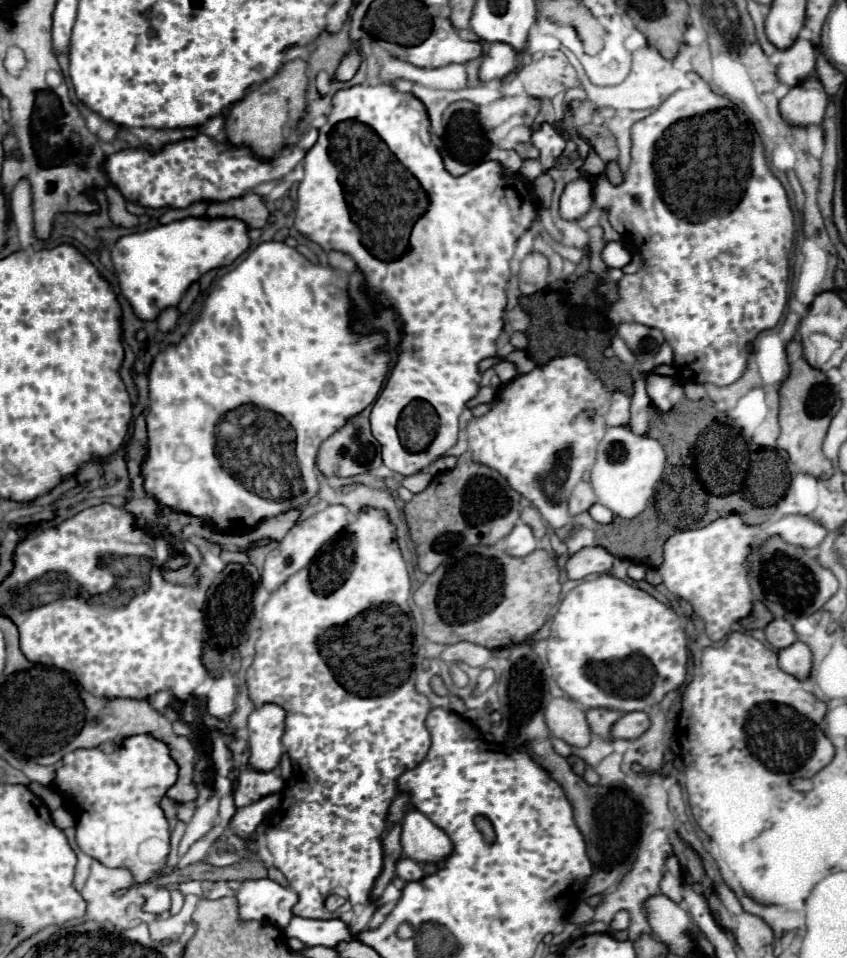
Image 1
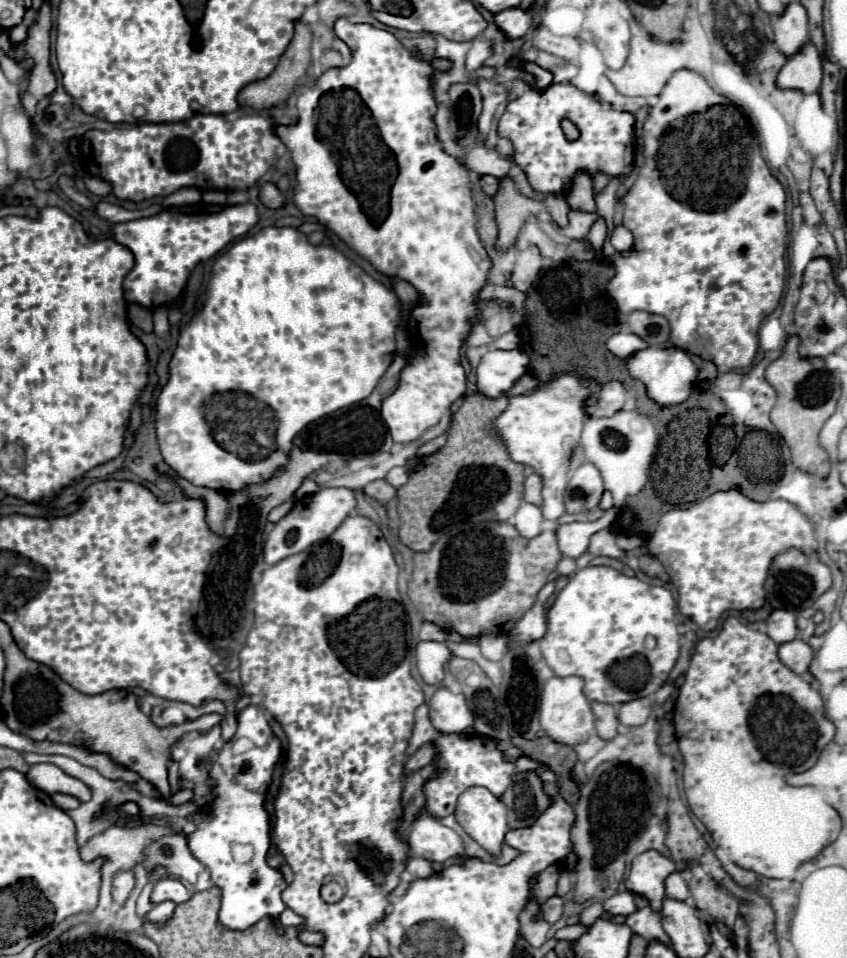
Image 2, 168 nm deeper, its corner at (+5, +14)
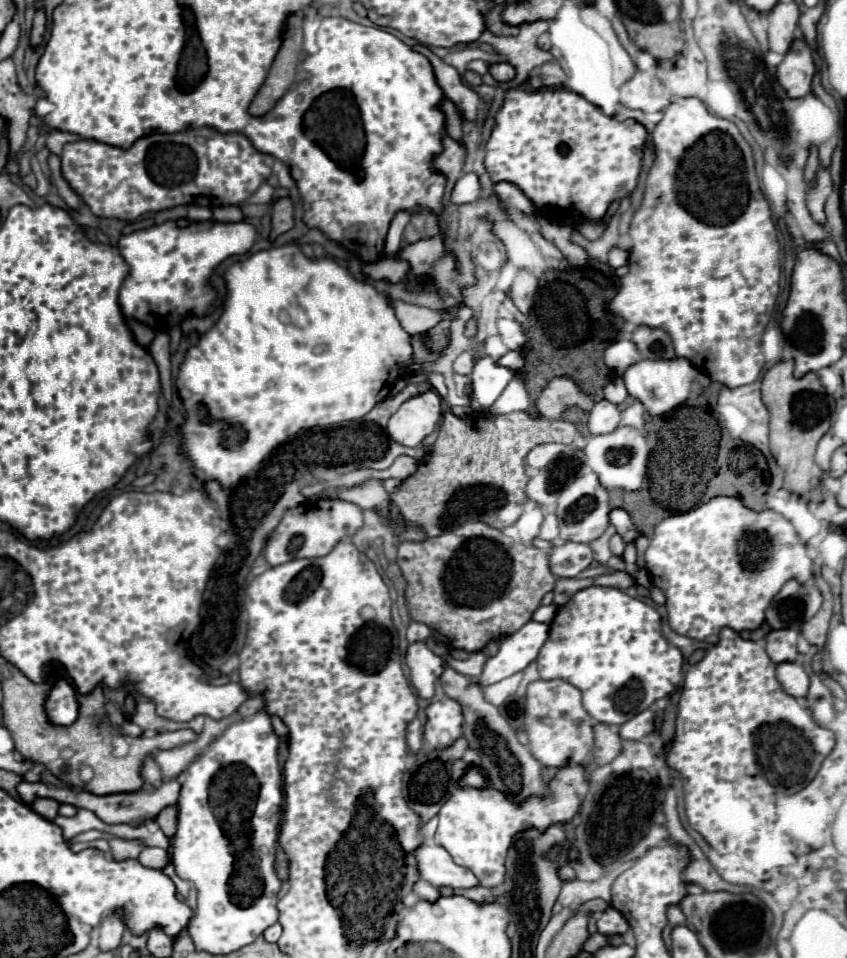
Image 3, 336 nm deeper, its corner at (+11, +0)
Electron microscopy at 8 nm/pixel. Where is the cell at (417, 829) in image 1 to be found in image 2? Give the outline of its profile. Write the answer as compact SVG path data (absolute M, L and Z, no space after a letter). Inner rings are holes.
M423 811L421 817L413 823L407 841L413 855L435 863L445 863L447 859L461 857L465 853L461 837L453 829L441 825L439 819L427 811Z

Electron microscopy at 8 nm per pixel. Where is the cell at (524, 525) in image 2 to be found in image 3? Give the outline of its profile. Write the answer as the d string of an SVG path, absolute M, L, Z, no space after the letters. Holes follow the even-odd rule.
M529 505L513 529L517 533L517 539L521 543L531 543L531 539L539 535L541 521L543 521L543 509L539 505Z

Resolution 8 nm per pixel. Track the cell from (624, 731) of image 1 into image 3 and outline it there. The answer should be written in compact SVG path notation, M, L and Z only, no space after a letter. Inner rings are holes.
M645 709L643 713L629 719L629 723L623 723L619 729L621 739L643 739L647 733L653 731L653 711Z

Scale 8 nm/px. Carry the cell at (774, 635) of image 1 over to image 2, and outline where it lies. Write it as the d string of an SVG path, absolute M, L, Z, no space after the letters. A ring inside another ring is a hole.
M775 609L769 619L767 619L767 635L775 641L775 643L787 643L793 641L797 637L797 617L793 611L787 609Z

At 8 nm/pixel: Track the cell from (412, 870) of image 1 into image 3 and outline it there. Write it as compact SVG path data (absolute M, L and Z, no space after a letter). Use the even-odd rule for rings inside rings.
M419 879L419 881L413 885L413 891L415 891L421 899L425 899L425 901L435 901L435 899L439 897L437 887L433 887L431 883L425 883L423 879Z

